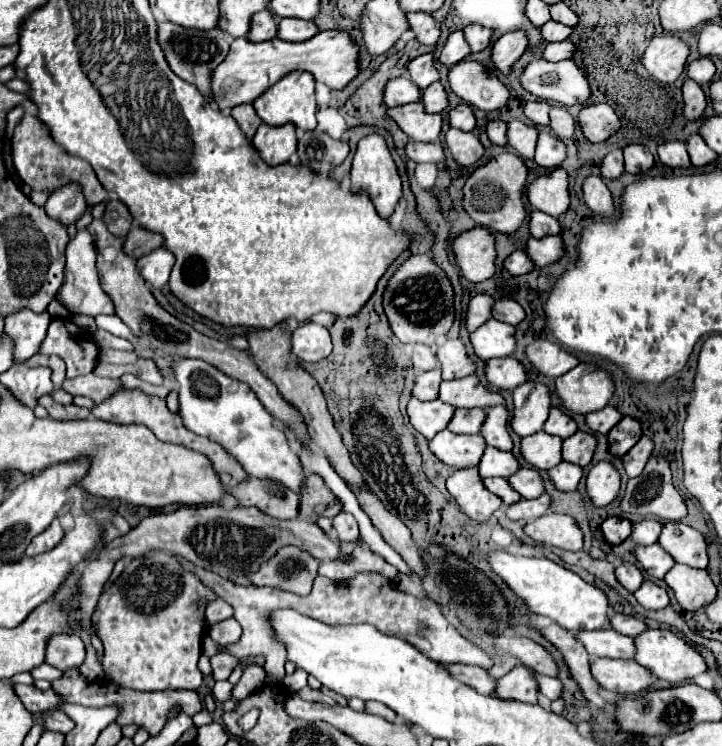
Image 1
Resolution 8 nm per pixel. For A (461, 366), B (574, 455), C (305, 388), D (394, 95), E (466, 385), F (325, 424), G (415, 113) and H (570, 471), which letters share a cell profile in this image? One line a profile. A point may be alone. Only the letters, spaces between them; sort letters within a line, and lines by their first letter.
A
B
C F
D
E
G
H

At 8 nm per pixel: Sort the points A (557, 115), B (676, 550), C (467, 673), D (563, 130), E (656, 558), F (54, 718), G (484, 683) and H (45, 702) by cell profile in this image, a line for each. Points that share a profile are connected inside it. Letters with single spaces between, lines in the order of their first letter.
A D
B
C G
E
F
H

